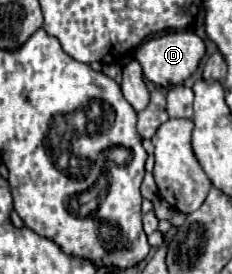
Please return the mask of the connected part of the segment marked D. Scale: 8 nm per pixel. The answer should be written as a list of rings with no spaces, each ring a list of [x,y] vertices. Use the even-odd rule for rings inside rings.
[[[176,31],[176,33],[164,33],[164,35],[156,35],[156,37],[146,39],[136,49],[136,59],[140,61],[144,77],[148,81],[168,89],[170,85],[180,85],[182,81],[186,81],[196,71],[200,59],[204,57],[204,51],[206,51],[204,41],[196,33]]]

